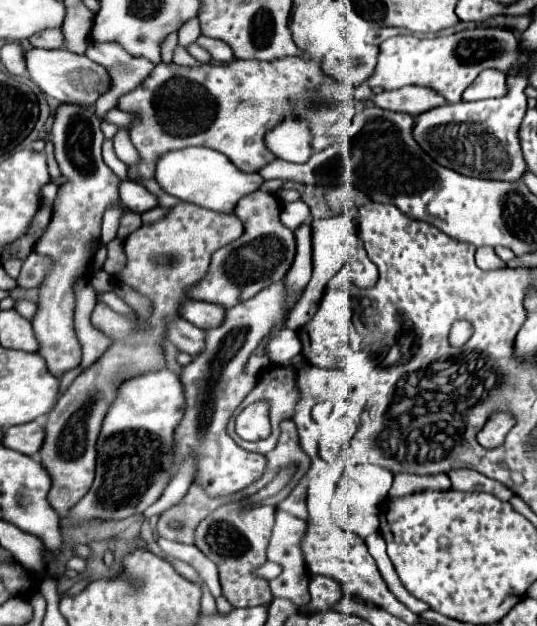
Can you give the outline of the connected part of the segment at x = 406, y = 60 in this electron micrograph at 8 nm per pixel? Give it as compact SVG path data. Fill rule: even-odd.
M477 27L465 29L449 37L417 39L413 35L397 35L379 45L381 53L377 59L377 69L369 77L369 87L385 87L385 91L401 89L405 85L423 85L441 93L449 103L459 103L461 93L473 83L477 73L485 69L497 69L509 75L513 65L521 65L519 35L509 27Z

